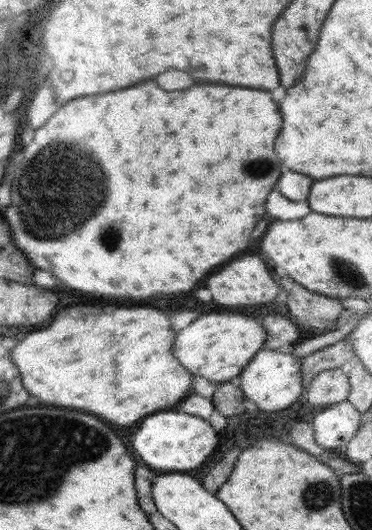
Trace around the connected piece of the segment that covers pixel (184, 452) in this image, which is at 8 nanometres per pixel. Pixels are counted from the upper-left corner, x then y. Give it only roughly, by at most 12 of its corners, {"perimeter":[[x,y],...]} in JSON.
{"perimeter":[[153,413],[131,437],[139,459],[187,471],[219,445],[185,413]]}

